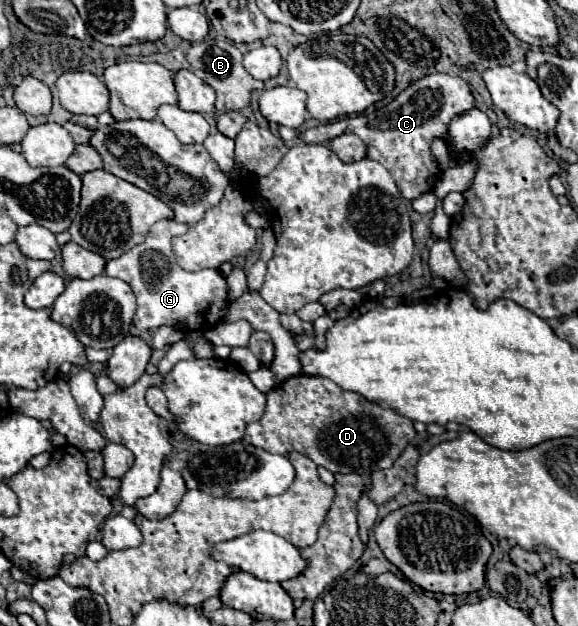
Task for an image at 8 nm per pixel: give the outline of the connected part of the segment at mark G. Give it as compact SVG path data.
M161 220L151 226L145 242L137 244L123 256L109 260L105 274L127 282L137 298L137 312L133 316L133 326L141 330L155 330L163 324L177 330L201 330L211 314L211 326L217 326L229 308L229 286L225 276L215 270L187 272L177 266L171 248L171 238L187 232L187 224L175 220Z

